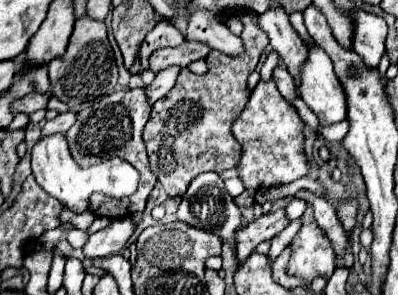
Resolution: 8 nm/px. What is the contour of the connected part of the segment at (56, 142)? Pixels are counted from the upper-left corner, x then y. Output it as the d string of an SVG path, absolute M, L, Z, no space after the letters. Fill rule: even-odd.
M53 133L49 137L41 137L33 151L31 151L31 167L35 181L55 199L59 199L67 209L75 213L87 211L87 199L91 193L99 191L105 195L129 196L135 193L139 185L139 173L135 167L131 167L121 157L106 159L88 168L81 168L69 153L69 143L65 133Z

